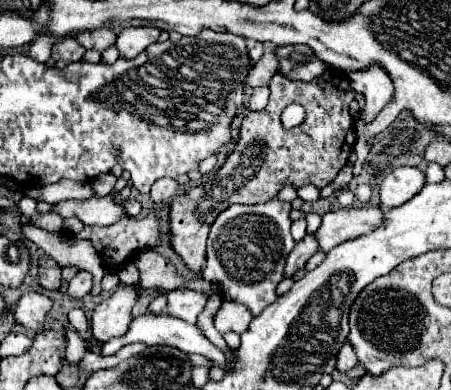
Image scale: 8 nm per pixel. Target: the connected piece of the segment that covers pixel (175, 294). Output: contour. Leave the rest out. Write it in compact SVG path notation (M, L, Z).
M174 289L168 291L168 307L166 313L178 319L186 319L188 323L196 323L198 313L202 313L208 293L204 291L192 291L192 289Z

